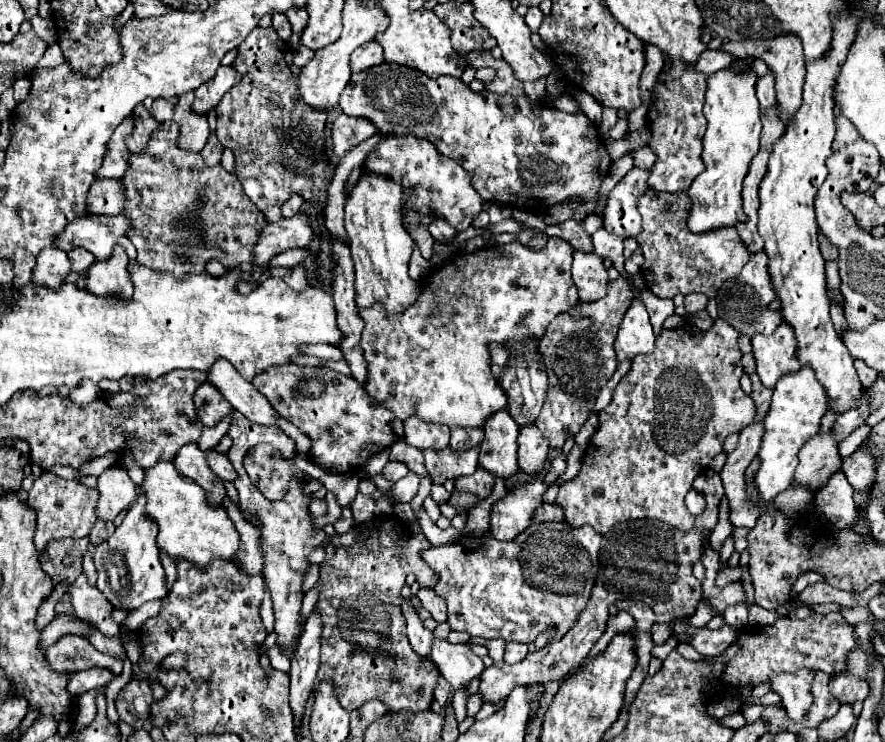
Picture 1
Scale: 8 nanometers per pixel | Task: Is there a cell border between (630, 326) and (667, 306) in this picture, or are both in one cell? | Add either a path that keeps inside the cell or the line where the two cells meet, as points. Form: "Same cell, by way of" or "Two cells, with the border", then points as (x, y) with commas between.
Two cells, with the border (636, 296), (643, 300), (643, 303), (647, 308), (650, 317), (650, 322), (652, 328), (654, 329), (654, 334), (656, 338)

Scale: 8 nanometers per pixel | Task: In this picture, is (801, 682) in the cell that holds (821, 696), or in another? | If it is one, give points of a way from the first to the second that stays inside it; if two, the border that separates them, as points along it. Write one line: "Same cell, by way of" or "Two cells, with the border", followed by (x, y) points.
Two cells, with the border (801, 725), (806, 719), (807, 713), (810, 711), (811, 705), (813, 704), (813, 698), (810, 690), (813, 682), (813, 677), (815, 676), (815, 670)

